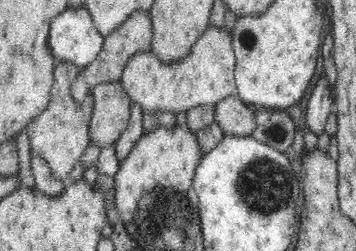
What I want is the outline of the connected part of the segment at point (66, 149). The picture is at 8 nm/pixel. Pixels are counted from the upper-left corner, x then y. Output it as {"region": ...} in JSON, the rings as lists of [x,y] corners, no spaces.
{"region":[[[60,61],[56,63],[54,84],[47,107],[39,116],[33,118],[31,124],[26,128],[30,149],[47,161],[55,180],[68,180],[69,173],[73,171],[73,165],[79,161],[79,157],[83,155],[90,142],[89,125],[94,108],[93,95],[90,93],[85,101],[80,103],[71,96],[71,85],[80,71],[81,69],[74,64]]]}

